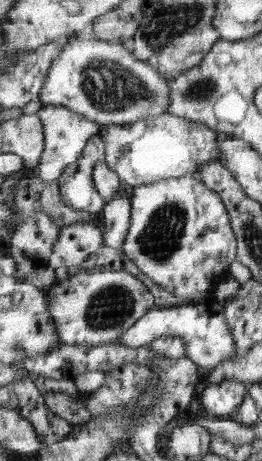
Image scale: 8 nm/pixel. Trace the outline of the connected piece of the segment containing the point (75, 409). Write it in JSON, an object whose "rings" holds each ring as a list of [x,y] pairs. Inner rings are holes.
{"rings":[[[62,393],[44,395],[49,409],[68,422],[71,430],[76,430],[93,421],[94,415],[88,410],[85,401]]]}

